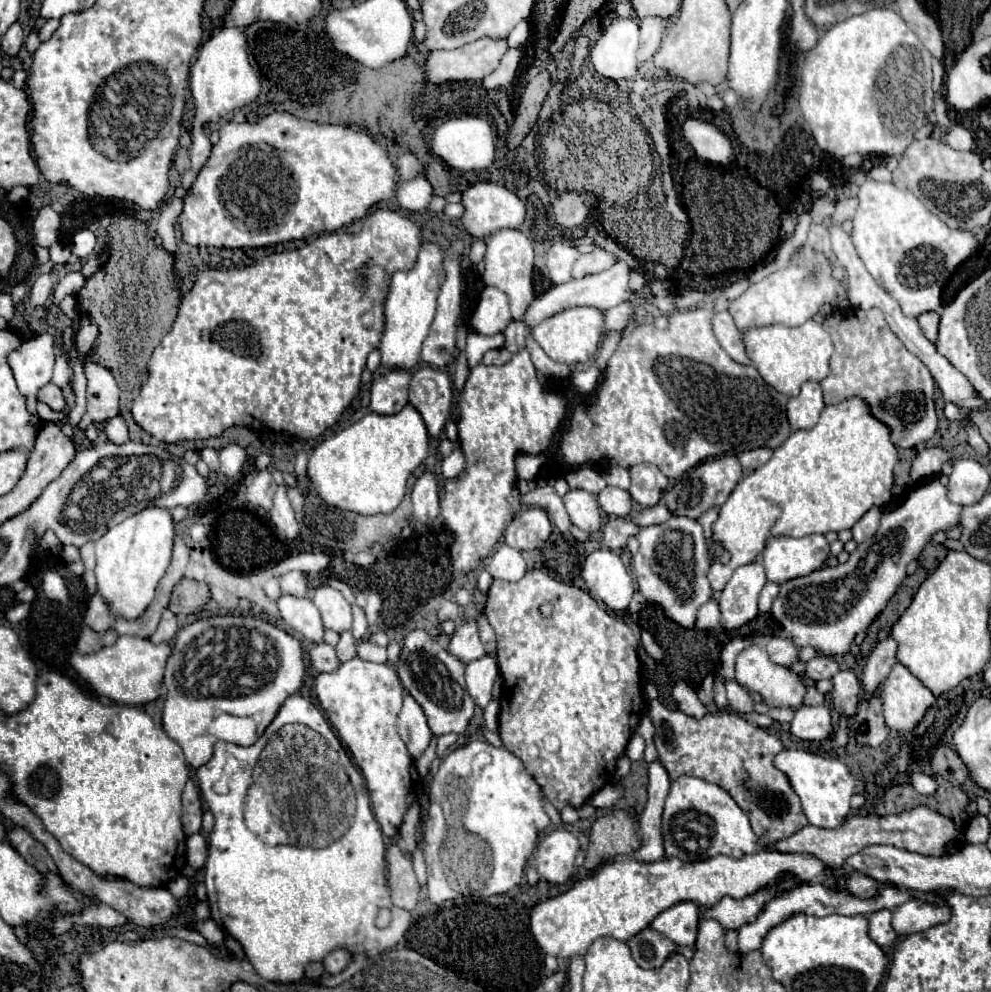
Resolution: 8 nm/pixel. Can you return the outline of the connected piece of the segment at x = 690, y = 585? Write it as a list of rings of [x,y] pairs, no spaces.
[[[671,517],[667,523],[643,527],[637,535],[639,553],[633,555],[633,573],[639,583],[639,593],[653,603],[659,603],[667,617],[681,627],[693,627],[697,609],[711,599],[711,585],[707,581],[707,541],[703,527],[689,517]]]

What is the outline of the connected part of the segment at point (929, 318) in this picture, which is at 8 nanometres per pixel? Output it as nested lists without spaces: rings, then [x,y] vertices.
[[[923,313],[917,317],[919,327],[923,329],[923,335],[935,343],[937,341],[937,325],[939,325],[939,315],[937,313]]]

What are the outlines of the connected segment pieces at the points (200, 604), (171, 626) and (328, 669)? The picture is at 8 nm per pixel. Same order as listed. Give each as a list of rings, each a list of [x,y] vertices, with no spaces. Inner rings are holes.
[[[181,579],[173,589],[169,609],[175,615],[197,613],[197,611],[201,611],[205,607],[209,597],[211,597],[211,591],[209,591],[207,583],[201,585],[199,581],[193,581],[193,579]]]
[[[165,609],[165,611],[163,611],[163,617],[161,617],[161,623],[159,623],[159,627],[157,627],[157,631],[155,631],[149,639],[151,639],[153,643],[167,643],[167,641],[171,641],[171,639],[175,637],[177,629],[179,629],[177,617],[175,617],[169,609]]]
[[[327,643],[313,645],[309,649],[309,661],[311,661],[313,669],[317,669],[319,673],[333,673],[341,665],[341,661],[335,653],[335,647],[331,647]]]

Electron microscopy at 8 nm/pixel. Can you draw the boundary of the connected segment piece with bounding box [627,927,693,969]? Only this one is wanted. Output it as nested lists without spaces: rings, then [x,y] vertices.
[[[645,927],[641,933],[631,937],[629,941],[633,959],[643,969],[659,969],[673,953],[681,953],[683,957],[691,959],[693,949],[685,945],[677,945],[675,941],[663,937],[661,933],[653,931],[651,927]]]

